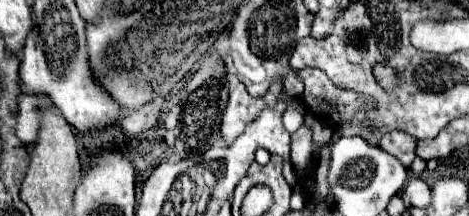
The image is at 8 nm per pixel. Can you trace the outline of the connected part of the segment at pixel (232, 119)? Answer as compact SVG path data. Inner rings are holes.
M275 81L271 85L271 89L259 99L251 97L245 91L245 85L241 85L241 83L237 87L233 87L229 91L227 109L223 111L223 119L221 119L221 135L223 135L225 143L229 145L231 141L235 141L235 137L239 137L239 133L243 133L245 125L255 121L255 117L259 117L259 113L265 107L275 105L279 93L281 93L281 81Z

